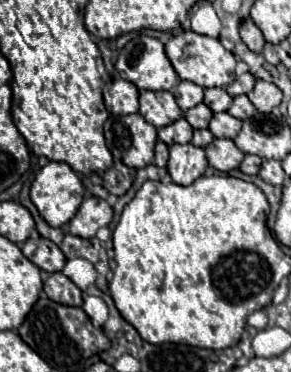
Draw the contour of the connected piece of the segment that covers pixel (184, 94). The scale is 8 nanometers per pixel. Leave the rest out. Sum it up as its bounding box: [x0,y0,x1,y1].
[174,81,204,113]

